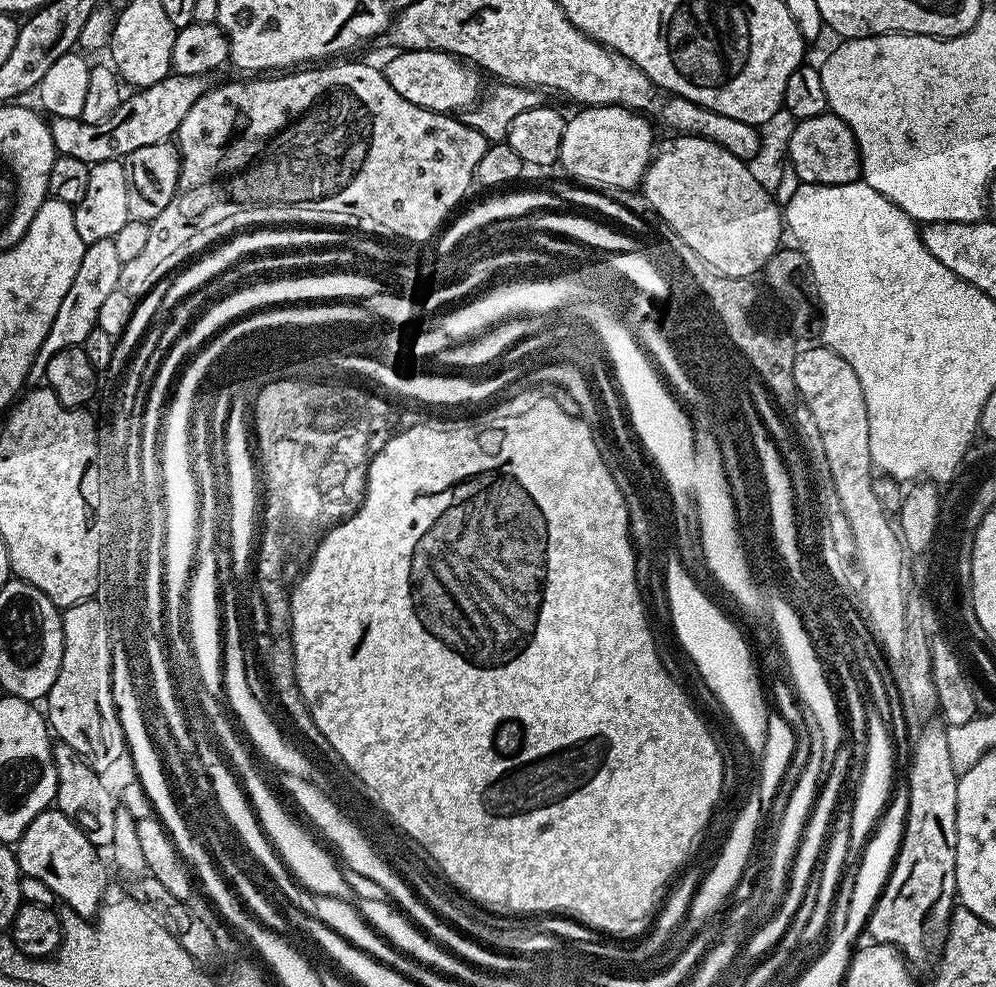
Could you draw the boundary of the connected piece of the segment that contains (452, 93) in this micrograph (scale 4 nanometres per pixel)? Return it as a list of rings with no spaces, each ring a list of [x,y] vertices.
[[[433,48],[413,52],[400,50],[395,55],[388,65],[383,65],[382,71],[386,82],[390,82],[390,86],[406,98],[406,102],[414,102],[414,106],[422,106],[431,112],[460,114],[479,101],[482,95],[481,73],[460,57],[451,56],[448,52],[436,52]]]

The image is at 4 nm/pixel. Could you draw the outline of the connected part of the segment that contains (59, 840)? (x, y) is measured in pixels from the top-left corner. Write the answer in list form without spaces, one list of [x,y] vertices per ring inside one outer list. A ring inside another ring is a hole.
[[[58,810],[38,814],[14,845],[16,861],[21,873],[39,878],[54,890],[57,901],[65,909],[82,917],[92,918],[105,903],[104,891],[108,888],[108,872],[100,861],[101,853],[88,841],[86,834],[73,820]]]

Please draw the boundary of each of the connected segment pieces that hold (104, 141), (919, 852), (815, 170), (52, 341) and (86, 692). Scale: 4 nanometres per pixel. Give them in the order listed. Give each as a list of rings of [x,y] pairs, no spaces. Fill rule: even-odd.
[[[169,74],[162,82],[154,86],[133,91],[132,97],[121,99],[118,110],[106,118],[106,122],[86,122],[85,120],[64,117],[51,117],[50,127],[54,146],[61,156],[78,158],[89,166],[107,160],[123,161],[138,146],[154,146],[163,140],[171,141],[180,128],[182,118],[190,112],[190,106],[198,102],[215,88],[218,83],[215,75],[178,76]]]
[[[925,726],[919,729],[916,749],[912,752],[912,769],[908,772],[906,787],[909,792],[907,824],[896,862],[884,884],[884,891],[876,899],[876,909],[868,917],[866,932],[875,943],[897,948],[909,965],[933,963],[938,949],[944,943],[944,933],[956,899],[956,782],[958,773],[950,762],[946,742],[948,728]]]
[[[830,111],[795,125],[789,138],[787,163],[794,166],[802,184],[849,184],[861,179],[860,155],[854,134],[842,118]]]
[[[112,239],[94,242],[85,247],[82,254],[82,266],[78,266],[78,274],[74,274],[74,282],[70,285],[70,291],[66,294],[66,298],[62,298],[62,306],[58,306],[58,314],[54,314],[54,323],[50,325],[50,330],[46,333],[46,342],[42,342],[30,366],[29,381],[43,381],[46,366],[50,358],[58,354],[58,350],[81,347],[84,339],[97,328],[98,309],[102,306],[104,299],[109,294],[117,292],[120,287],[120,265],[121,262]]]
[[[93,598],[84,600],[63,609],[64,621],[64,653],[62,654],[62,666],[58,670],[58,678],[54,678],[54,686],[50,686],[46,697],[46,719],[49,729],[54,733],[59,743],[78,750],[78,754],[89,764],[91,768],[105,770],[111,764],[120,760],[120,755],[125,755],[126,741],[124,739],[124,727],[120,725],[120,714],[116,707],[116,700],[111,690],[111,658],[110,643],[104,628],[105,615],[101,606]]]

